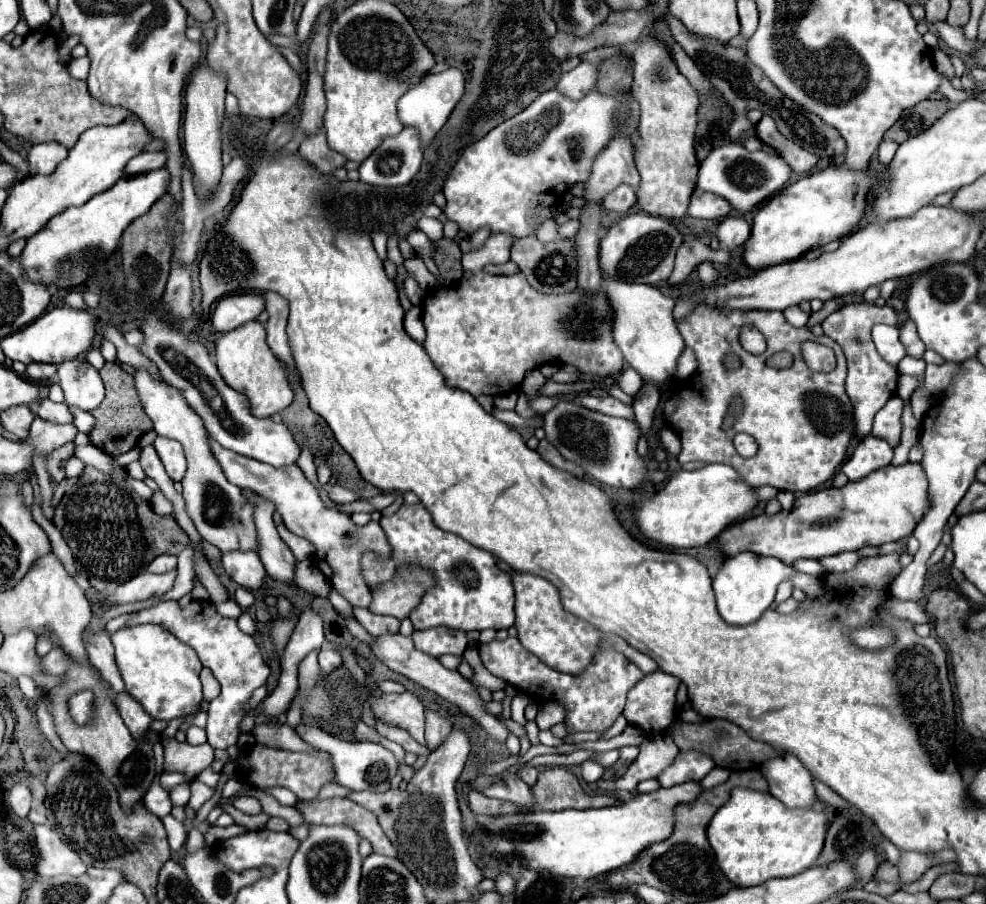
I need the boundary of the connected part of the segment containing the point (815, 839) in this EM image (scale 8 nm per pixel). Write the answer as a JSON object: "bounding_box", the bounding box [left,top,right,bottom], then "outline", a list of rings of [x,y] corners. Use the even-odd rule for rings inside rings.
{"bounding_box":[707,787,827,887],"outline":[[[737,787],[731,791],[729,801],[723,807],[719,807],[717,813],[713,815],[707,827],[707,837],[715,851],[719,867],[729,877],[729,881],[733,881],[737,887],[739,885],[753,887],[753,885],[765,883],[767,879],[791,877],[811,867],[821,853],[825,831],[827,831],[827,815],[817,805],[805,807],[805,809],[789,809],[769,793]]]}

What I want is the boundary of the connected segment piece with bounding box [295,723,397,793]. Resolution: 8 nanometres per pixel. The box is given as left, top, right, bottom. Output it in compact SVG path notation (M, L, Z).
M299 723L295 727L295 733L309 745L327 751L333 757L335 763L335 771L337 771L337 783L353 789L353 791L363 791L363 789L371 789L375 793L383 793L389 789L391 779L397 773L397 759L391 751L387 751L385 747L377 745L377 743L349 743L349 741L341 741L325 731L321 731L317 725L311 723Z

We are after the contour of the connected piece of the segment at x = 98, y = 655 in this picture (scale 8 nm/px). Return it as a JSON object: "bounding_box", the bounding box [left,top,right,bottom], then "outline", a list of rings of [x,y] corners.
{"bounding_box":[87,631,125,693],"outline":[[[101,631],[99,635],[95,635],[87,645],[87,657],[89,657],[89,663],[93,667],[97,667],[97,671],[101,673],[101,677],[113,687],[113,691],[117,693],[123,693],[125,691],[125,683],[121,679],[121,673],[117,669],[117,663],[115,663],[115,649],[113,649],[113,643],[109,639],[109,635],[105,631]]]}

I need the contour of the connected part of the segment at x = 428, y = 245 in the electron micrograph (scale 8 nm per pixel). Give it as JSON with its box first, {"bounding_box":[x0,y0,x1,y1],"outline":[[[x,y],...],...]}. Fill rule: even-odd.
{"bounding_box":[407,229,433,257],"outline":[[[413,229],[413,231],[409,231],[407,233],[407,241],[409,241],[409,245],[415,249],[415,251],[423,251],[423,253],[427,253],[429,257],[433,255],[433,243],[431,243],[431,239],[427,239],[423,233],[419,233],[417,229]]]}

